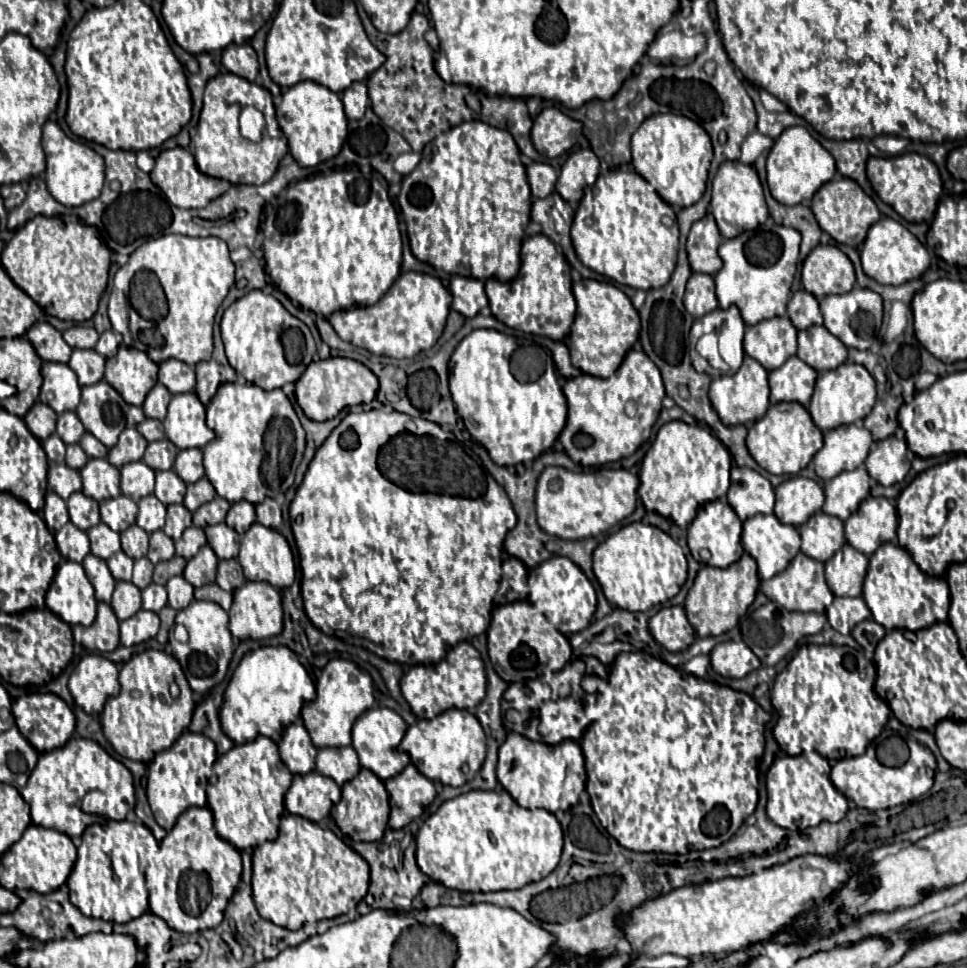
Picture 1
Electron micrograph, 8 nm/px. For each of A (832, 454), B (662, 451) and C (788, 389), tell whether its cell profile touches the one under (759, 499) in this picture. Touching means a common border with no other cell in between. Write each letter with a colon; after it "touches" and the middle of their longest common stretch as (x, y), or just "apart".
A: apart
B: touches (730, 480)
C: apart

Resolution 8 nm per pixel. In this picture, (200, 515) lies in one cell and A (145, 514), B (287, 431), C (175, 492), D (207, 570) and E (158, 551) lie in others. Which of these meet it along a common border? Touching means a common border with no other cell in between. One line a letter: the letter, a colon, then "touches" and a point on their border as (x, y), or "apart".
A: apart
B: touches (223, 498)
C: apart
D: apart
E: apart

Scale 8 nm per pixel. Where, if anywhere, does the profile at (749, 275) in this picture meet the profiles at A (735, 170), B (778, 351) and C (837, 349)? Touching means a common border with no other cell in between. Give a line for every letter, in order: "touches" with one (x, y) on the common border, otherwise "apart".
A: touches (746, 231)
B: touches (765, 320)
C: apart

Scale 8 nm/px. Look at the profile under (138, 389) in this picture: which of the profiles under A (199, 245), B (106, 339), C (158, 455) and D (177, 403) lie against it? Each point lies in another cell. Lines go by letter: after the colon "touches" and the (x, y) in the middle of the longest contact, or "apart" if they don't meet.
A: touches (141, 350)
B: touches (116, 351)
C: apart
D: apart

